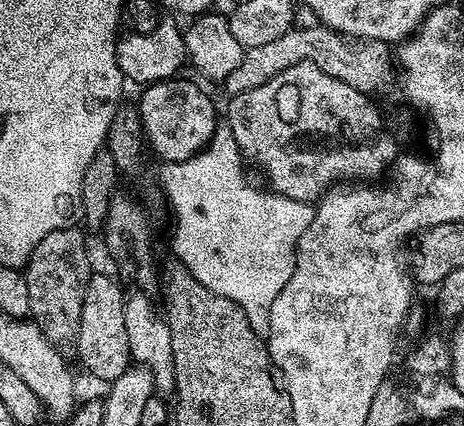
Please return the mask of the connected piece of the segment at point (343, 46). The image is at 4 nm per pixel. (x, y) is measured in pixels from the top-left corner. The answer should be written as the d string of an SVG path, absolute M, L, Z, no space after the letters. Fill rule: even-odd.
M313 25L306 26L303 30L292 28L277 40L260 44L260 48L246 50L235 71L226 77L224 89L227 90L227 95L248 92L248 88L260 88L260 84L268 84L272 76L280 76L284 68L292 68L292 64L301 62L316 64L320 72L328 72L328 76L344 80L344 84L349 84L367 96L374 96L377 90L382 90L389 84L392 54L391 51L390 54L386 51L389 50L387 43L348 38L344 34L329 30L327 26Z

